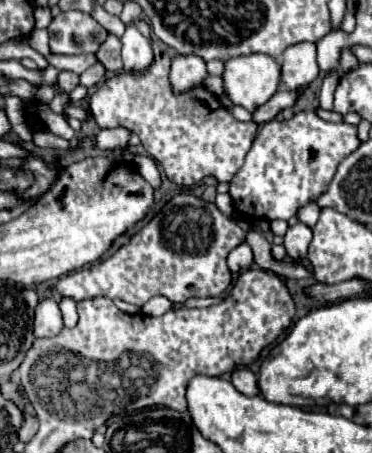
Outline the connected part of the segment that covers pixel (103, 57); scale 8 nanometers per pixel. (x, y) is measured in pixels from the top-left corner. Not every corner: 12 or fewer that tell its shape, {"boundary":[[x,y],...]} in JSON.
{"boundary":[[113,34],[101,44],[97,60],[111,72],[123,68],[121,40]]}

